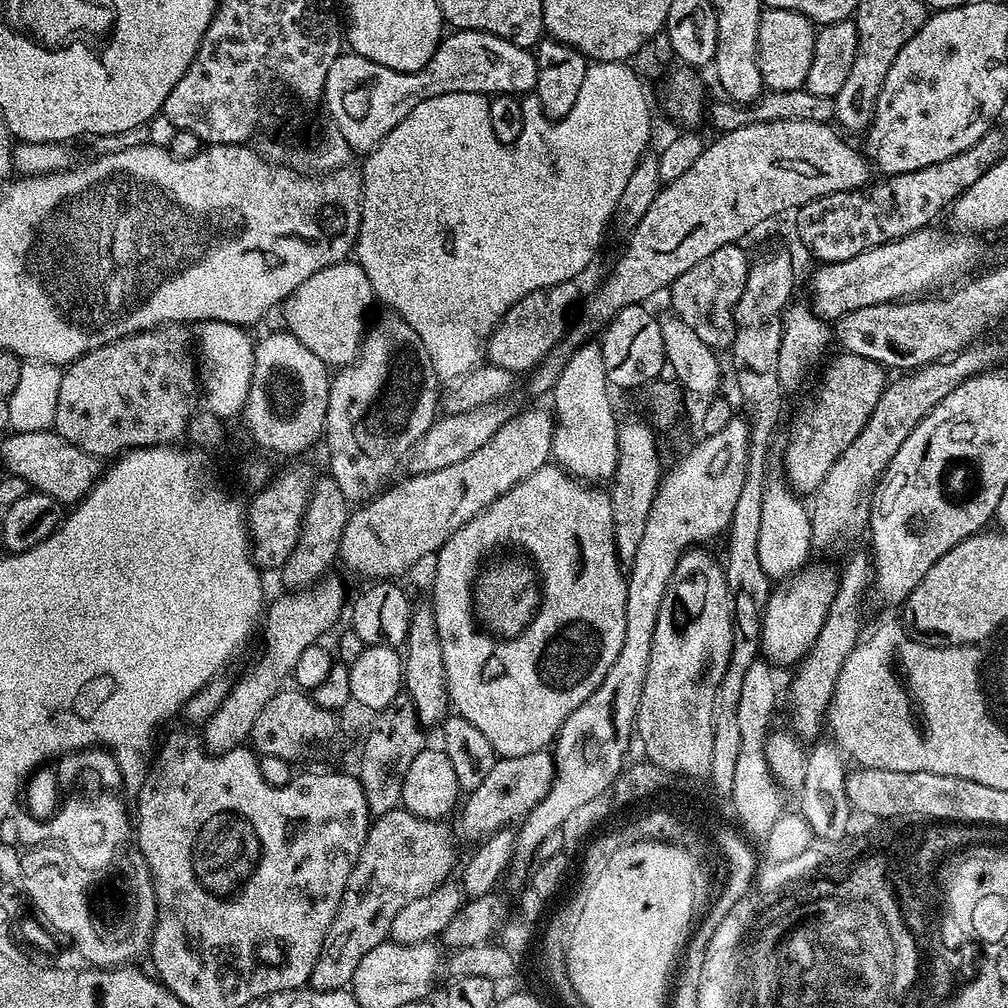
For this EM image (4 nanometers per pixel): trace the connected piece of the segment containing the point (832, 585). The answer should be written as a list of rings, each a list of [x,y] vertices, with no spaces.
[[[808,562],[799,571],[771,589],[771,596],[764,612],[764,623],[761,626],[760,646],[763,655],[773,665],[799,665],[814,646],[822,626],[826,622],[826,614],[830,604],[834,602],[838,576],[835,571],[823,568],[820,564]]]

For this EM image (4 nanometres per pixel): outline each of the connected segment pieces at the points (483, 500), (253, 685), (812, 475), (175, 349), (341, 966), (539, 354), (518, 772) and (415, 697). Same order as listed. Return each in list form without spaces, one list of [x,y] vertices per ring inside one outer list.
[[[547,407],[528,408],[525,412],[517,411],[501,428],[496,431],[494,438],[474,450],[470,458],[462,458],[462,462],[454,462],[454,466],[442,466],[442,470],[433,472],[417,472],[405,475],[401,484],[393,488],[385,487],[383,491],[371,500],[361,503],[360,508],[349,515],[345,530],[342,532],[339,563],[344,563],[356,576],[365,576],[368,582],[388,582],[400,578],[403,572],[408,572],[423,556],[431,557],[440,551],[441,546],[458,531],[466,522],[470,522],[486,506],[490,506],[506,490],[518,486],[534,470],[545,467],[552,455],[552,426],[554,416]]]
[[[333,574],[325,575],[306,588],[299,590],[285,591],[285,596],[280,596],[276,601],[269,603],[266,608],[266,615],[262,620],[262,632],[264,628],[264,653],[260,656],[256,668],[252,668],[240,681],[231,685],[230,691],[224,700],[214,710],[214,714],[202,726],[202,744],[209,753],[219,754],[229,752],[235,748],[241,747],[251,737],[252,727],[258,714],[262,712],[262,706],[270,702],[285,687],[284,679],[287,681],[292,675],[294,666],[298,666],[298,658],[305,652],[306,646],[317,643],[332,627],[336,624],[336,619],[340,616],[340,611],[345,611],[346,600],[344,604],[344,584]]]
[[[846,351],[839,355],[829,362],[816,389],[797,410],[788,432],[788,445],[784,448],[784,472],[788,476],[784,476],[796,494],[816,491],[834,462],[866,426],[886,387],[886,372],[881,365]]]
[[[160,324],[156,328],[147,328],[145,332],[136,332],[133,336],[123,336],[121,340],[115,340],[106,346],[98,346],[98,350],[90,350],[67,365],[61,374],[54,430],[59,436],[66,438],[66,442],[86,450],[91,456],[101,458],[107,458],[107,456],[116,458],[133,450],[172,446],[177,443],[175,440],[183,441],[185,439],[188,431],[188,420],[198,408],[196,396],[198,400],[198,360],[194,355],[194,340],[189,329],[182,324]]]
[[[403,807],[377,817],[369,827],[366,842],[360,848],[358,862],[354,862],[354,870],[350,870],[350,878],[346,878],[346,890],[340,899],[338,910],[334,914],[334,922],[330,922],[330,930],[324,939],[318,962],[314,962],[314,970],[310,981],[311,987],[319,992],[339,992],[347,989],[354,978],[354,970],[358,970],[358,962],[374,950],[374,946],[385,943],[390,937],[390,926],[394,926],[394,918],[402,906],[410,906],[414,898],[422,898],[422,894],[430,894],[440,884],[449,879],[452,867],[456,864],[456,848],[452,845],[452,832],[447,823],[434,820],[423,820]]]
[[[563,280],[560,284],[545,288],[542,292],[531,292],[526,294],[526,298],[514,302],[514,306],[506,310],[488,336],[487,363],[513,374],[531,373],[564,339],[570,327],[570,317],[582,296],[576,286],[576,280]]]
[[[548,750],[522,754],[518,758],[505,756],[497,759],[496,765],[490,769],[490,775],[473,792],[467,793],[459,809],[461,834],[468,840],[483,842],[500,829],[507,828],[513,822],[527,816],[528,811],[538,806],[542,798],[546,798],[555,775],[554,756]]]
[[[417,603],[412,610],[410,618],[410,630],[406,647],[402,652],[404,662],[404,682],[407,699],[416,708],[416,718],[421,725],[439,725],[444,717],[449,715],[450,701],[448,698],[448,683],[446,682],[446,670],[442,662],[442,648],[436,629],[436,619],[432,613],[431,603]]]

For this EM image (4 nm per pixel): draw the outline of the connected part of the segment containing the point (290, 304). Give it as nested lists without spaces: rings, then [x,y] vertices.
[[[347,259],[340,264],[326,266],[326,270],[310,274],[310,278],[306,278],[306,282],[302,282],[302,286],[283,301],[287,331],[298,338],[310,354],[318,354],[322,363],[329,366],[350,364],[360,353],[366,331],[364,315],[372,304],[372,296],[374,289],[370,286],[370,278],[366,278],[366,270],[362,270],[360,264]]]

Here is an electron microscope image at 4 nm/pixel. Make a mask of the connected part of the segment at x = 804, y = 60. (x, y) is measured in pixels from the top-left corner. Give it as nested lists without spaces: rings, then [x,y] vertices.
[[[765,7],[761,11],[756,35],[756,61],[767,91],[781,92],[804,87],[806,74],[810,74],[810,62],[814,62],[816,33],[812,21],[794,10]]]

